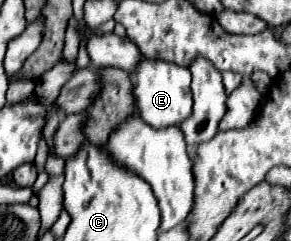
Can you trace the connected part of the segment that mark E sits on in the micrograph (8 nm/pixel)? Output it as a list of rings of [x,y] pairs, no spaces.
[[[141,60],[135,66],[135,72],[131,74],[131,84],[133,84],[135,108],[141,114],[141,118],[153,128],[179,126],[191,114],[193,98],[191,98],[191,88],[189,88],[191,84],[189,68],[167,64],[163,60]]]

